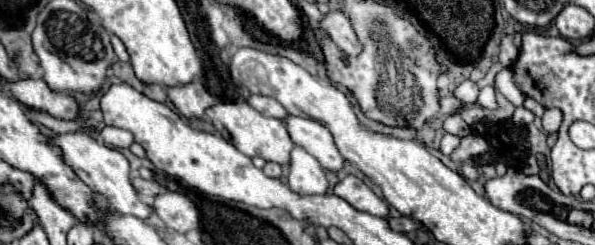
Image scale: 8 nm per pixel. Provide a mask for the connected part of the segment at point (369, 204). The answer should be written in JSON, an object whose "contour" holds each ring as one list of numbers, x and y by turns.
{"contour":[[354,175,344,177,336,187,334,193,342,199,346,199,354,209,372,213,376,217,388,217,388,203,380,199,364,181,360,181]]}

